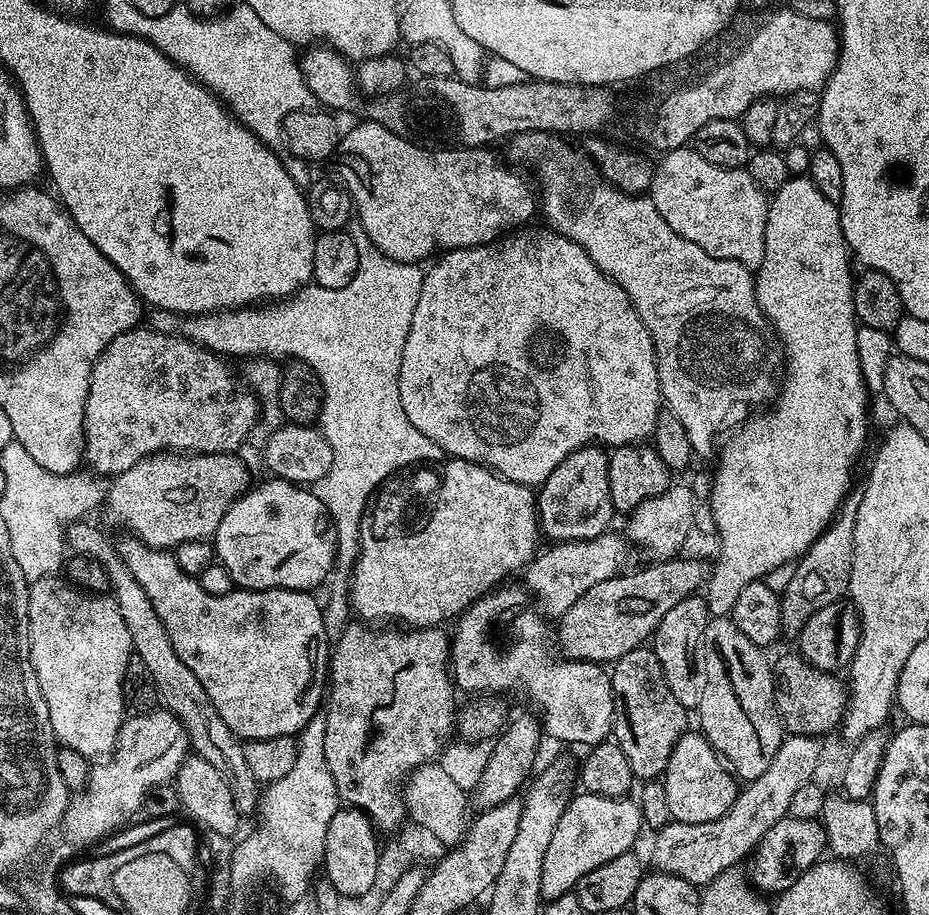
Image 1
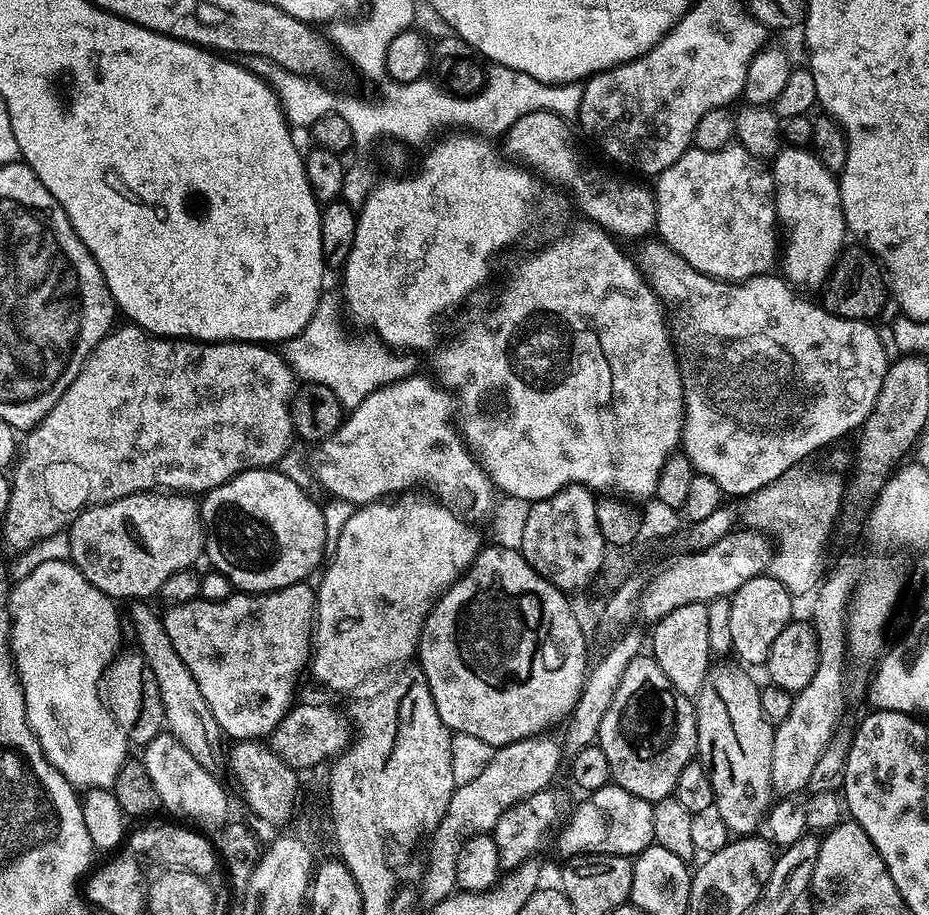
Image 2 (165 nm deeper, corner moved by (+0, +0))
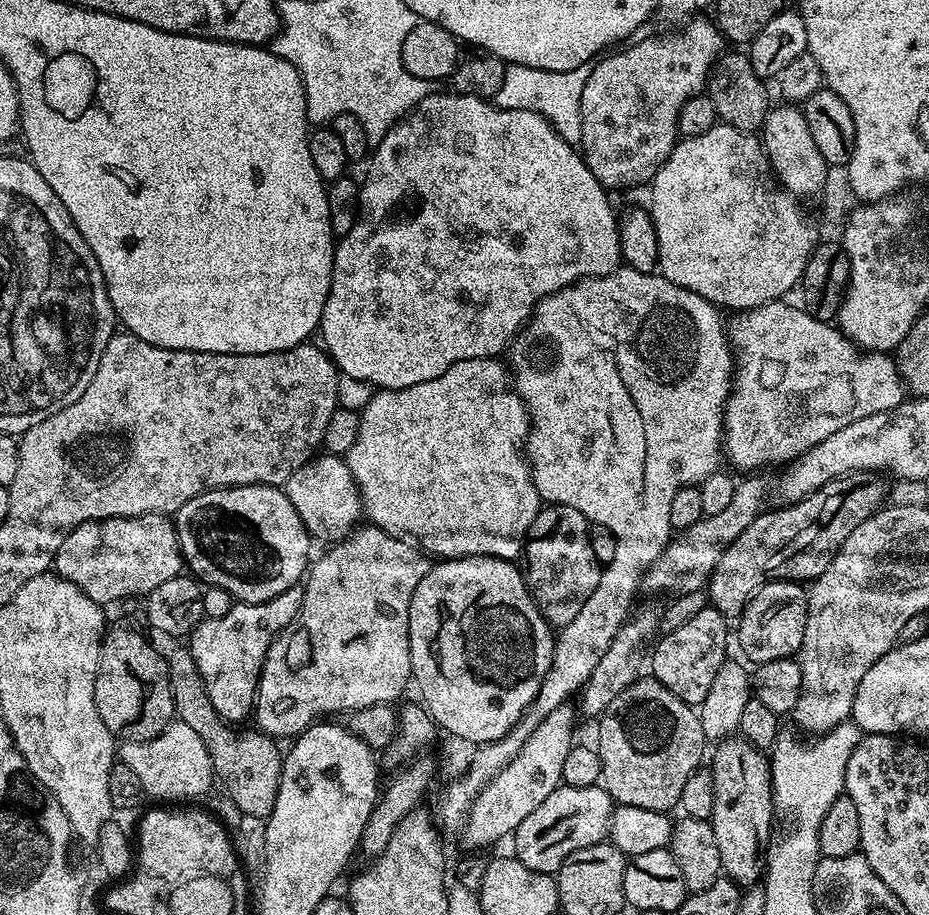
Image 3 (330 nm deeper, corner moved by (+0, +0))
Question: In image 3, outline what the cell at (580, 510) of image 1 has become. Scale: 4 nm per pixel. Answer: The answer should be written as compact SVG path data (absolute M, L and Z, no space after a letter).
M548 504L541 507L540 513L534 518L524 541L522 553L524 582L528 586L532 600L540 607L545 622L552 625L553 629L559 630L565 628L570 622L574 622L578 610L582 610L582 606L586 606L586 598L590 598L590 594L594 594L594 586L598 586L600 581L602 565L594 558L594 550L590 550L589 527L588 519L582 514L578 514L578 510L574 510L574 506Z

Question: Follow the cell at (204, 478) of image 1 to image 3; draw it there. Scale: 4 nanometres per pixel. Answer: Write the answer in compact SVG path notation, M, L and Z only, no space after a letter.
M142 514L80 524L56 552L54 572L82 590L95 604L109 606L123 596L147 597L185 567L175 523L168 516Z

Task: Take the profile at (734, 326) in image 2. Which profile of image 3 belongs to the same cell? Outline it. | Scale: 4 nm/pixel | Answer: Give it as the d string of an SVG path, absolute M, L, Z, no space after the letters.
M783 299L771 300L769 304L763 304L757 308L746 308L735 313L733 320L729 319L726 324L728 342L732 345L734 357L734 375L732 378L732 390L728 394L728 401L724 403L724 434L722 437L722 452L733 464L733 469L741 468L741 473L756 474L760 468L768 468L771 464L790 462L803 452L809 452L818 442L830 438L834 430L842 430L842 426L850 426L858 418L866 418L866 414L878 414L886 410L894 410L899 404L905 403L906 385L900 372L896 368L895 359L891 355L875 350L858 351L855 344L840 331L835 323L819 320L805 312L803 307L792 304L784 304Z

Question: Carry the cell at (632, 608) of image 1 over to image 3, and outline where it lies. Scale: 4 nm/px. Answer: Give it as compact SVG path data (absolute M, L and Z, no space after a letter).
M849 472L847 476L826 482L826 486L814 490L796 504L773 507L773 512L761 512L758 518L754 518L754 522L750 522L750 526L746 526L746 530L742 530L742 534L738 534L738 538L734 538L734 542L730 542L722 558L718 558L716 569L708 577L706 591L711 607L718 609L725 618L736 618L752 601L756 591L769 580L811 582L819 578L838 554L842 542L850 538L852 531L862 526L866 518L880 511L885 503L884 480L883 475L874 472Z

